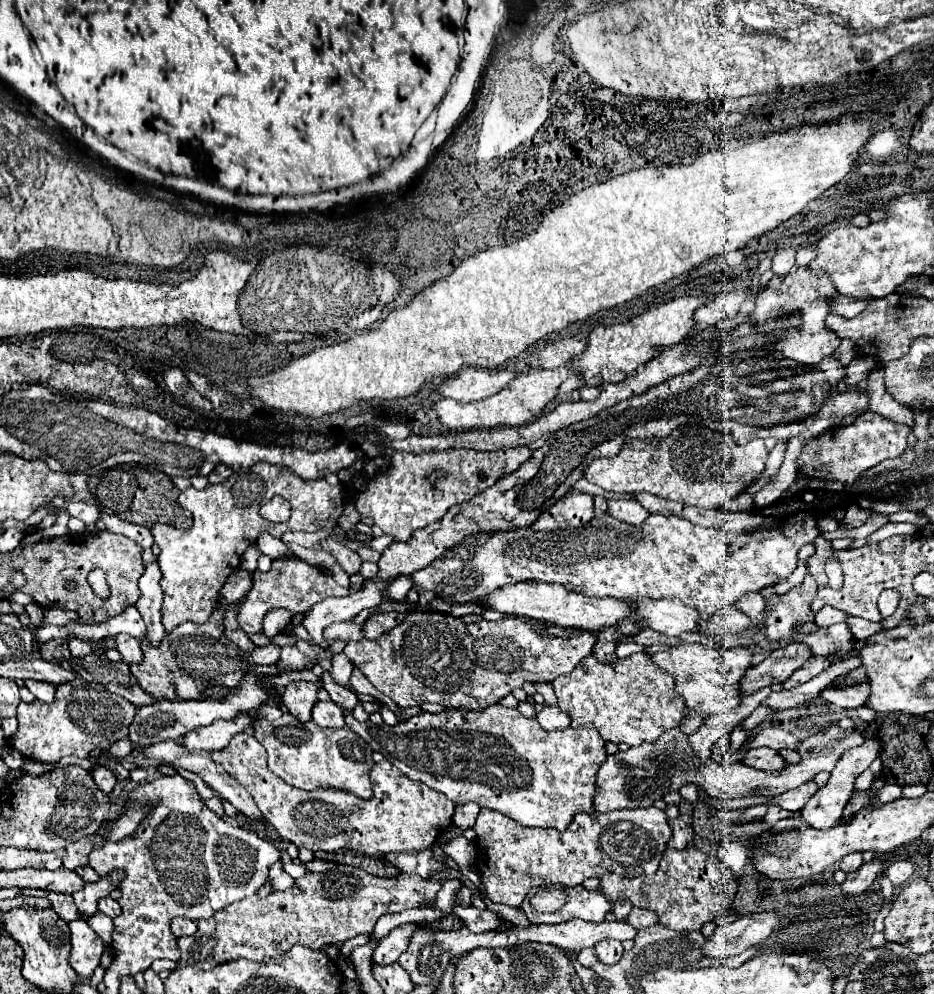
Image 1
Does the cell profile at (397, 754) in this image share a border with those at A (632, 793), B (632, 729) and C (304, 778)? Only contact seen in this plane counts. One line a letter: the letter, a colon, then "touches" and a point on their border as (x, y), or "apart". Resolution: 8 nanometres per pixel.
A: touches (596, 783)
B: touches (595, 728)
C: touches (360, 736)

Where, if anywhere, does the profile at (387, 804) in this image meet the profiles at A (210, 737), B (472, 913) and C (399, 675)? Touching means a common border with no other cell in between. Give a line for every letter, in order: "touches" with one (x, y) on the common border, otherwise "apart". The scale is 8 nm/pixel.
A: touches (227, 743)
B: apart
C: apart

